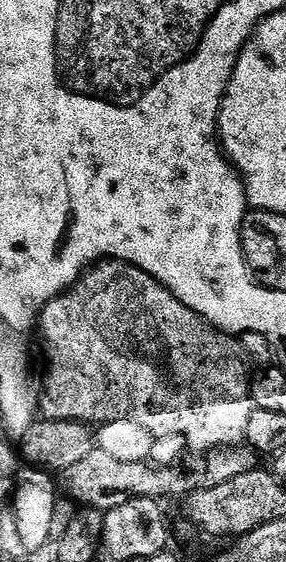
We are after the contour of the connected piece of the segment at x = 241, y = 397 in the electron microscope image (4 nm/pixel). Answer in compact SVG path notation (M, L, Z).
M113 259L103 260L86 270L78 282L70 290L52 299L40 314L40 329L42 325L42 341L46 344L46 382L40 385L40 413L43 418L51 421L85 421L87 423L101 423L116 419L132 419L148 431L159 437L166 435L180 435L186 440L187 446L194 451L209 451L211 449L225 449L238 447L245 442L248 431L248 415L252 408L250 399L251 366L244 356L242 342L237 336L223 333L214 325L208 324L199 313L189 309L172 291L168 291L152 275L138 269L135 265L128 265L124 261Z

